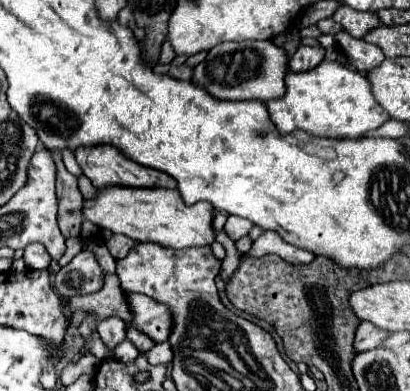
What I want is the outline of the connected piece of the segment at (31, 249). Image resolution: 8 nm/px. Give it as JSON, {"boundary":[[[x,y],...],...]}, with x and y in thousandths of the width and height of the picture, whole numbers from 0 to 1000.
{"boundary":[[[76,621],[61,632],[61,647],[56,647],[56,668],[71,688],[115,688],[120,673],[124,673],[124,657],[120,647],[110,642],[105,627],[95,621]]]}

